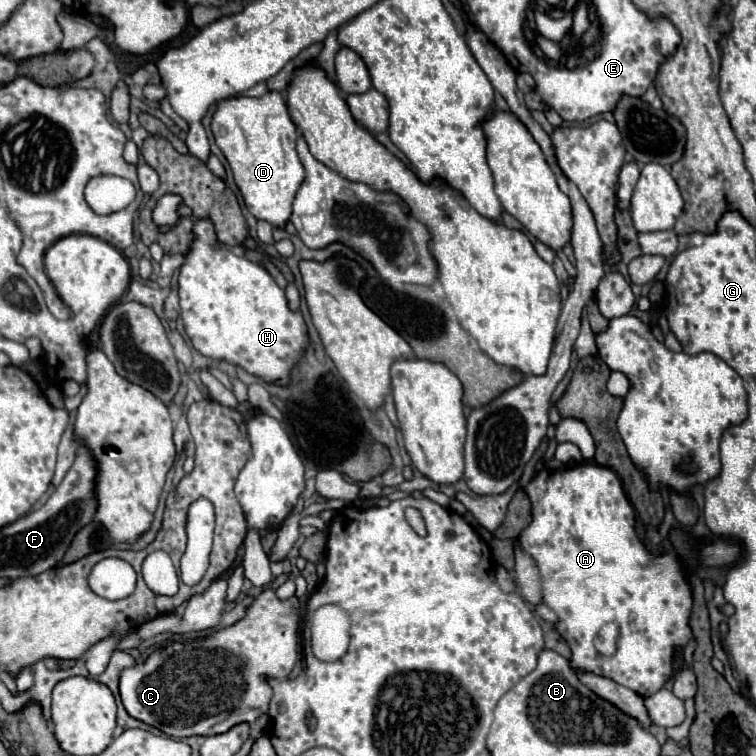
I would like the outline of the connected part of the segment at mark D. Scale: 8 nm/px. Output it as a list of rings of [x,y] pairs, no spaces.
[[[278,92],[262,98],[236,96],[222,100],[212,116],[212,134],[226,156],[234,182],[250,214],[284,228],[292,214],[292,200],[304,180],[304,166],[296,154],[296,126]]]

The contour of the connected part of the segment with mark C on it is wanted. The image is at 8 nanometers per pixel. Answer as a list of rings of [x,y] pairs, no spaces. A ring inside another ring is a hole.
[[[266,588],[248,608],[246,616],[212,636],[188,642],[168,642],[164,648],[154,650],[146,662],[120,672],[120,698],[126,712],[168,736],[210,736],[212,728],[232,714],[242,714],[248,710],[266,712],[272,688],[262,680],[262,676],[274,676],[286,680],[298,658],[298,598],[278,600],[272,588]]]

